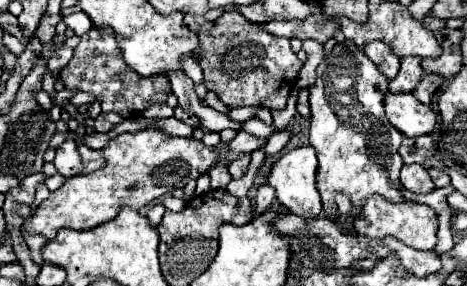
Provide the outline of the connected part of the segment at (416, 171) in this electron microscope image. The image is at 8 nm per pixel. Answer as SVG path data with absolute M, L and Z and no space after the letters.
M405 164L401 168L401 184L407 190L413 192L431 192L435 186L431 182L431 176L425 168L421 168L421 164Z

